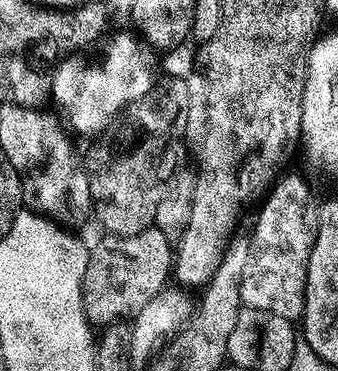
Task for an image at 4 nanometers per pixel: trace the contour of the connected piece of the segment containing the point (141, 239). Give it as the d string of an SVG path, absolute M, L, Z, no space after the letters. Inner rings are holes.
M150 227L130 237L105 235L102 238L97 246L89 249L87 267L81 280L83 307L90 326L93 327L104 327L113 324L114 321L136 317L139 311L143 311L143 307L147 307L147 303L151 303L151 299L155 299L157 293L166 288L165 280L168 277L170 280L171 270L175 265L175 249L171 239L156 227Z

